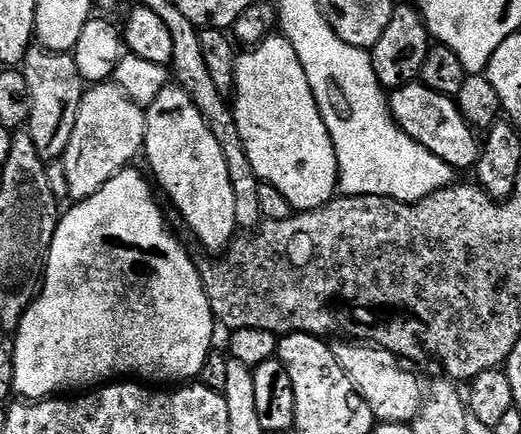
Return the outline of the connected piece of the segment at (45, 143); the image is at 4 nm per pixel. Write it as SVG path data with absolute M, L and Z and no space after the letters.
M34 46L26 54L22 71L32 99L26 130L30 138L34 138L34 146L45 162L59 161L66 146L70 146L70 134L74 134L74 122L78 122L78 106L86 91L86 81L78 70L75 55L48 52L39 46Z

